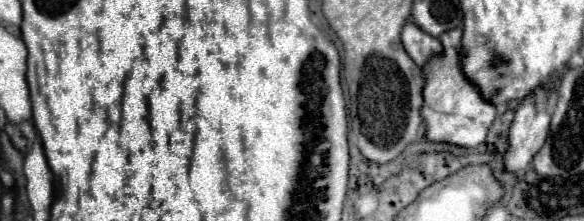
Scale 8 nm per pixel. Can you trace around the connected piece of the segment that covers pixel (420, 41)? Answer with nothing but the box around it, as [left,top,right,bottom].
[401,20,443,68]

